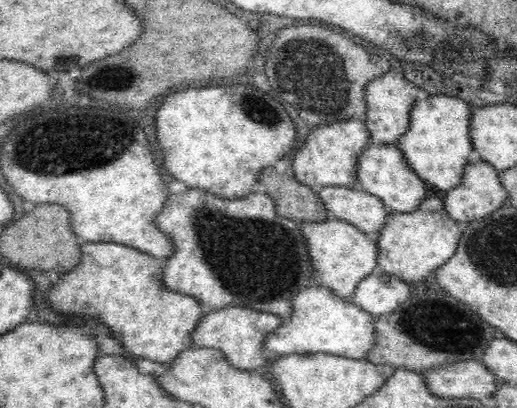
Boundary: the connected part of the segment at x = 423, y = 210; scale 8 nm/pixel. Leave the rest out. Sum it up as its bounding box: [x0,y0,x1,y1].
[376,197,463,284]

